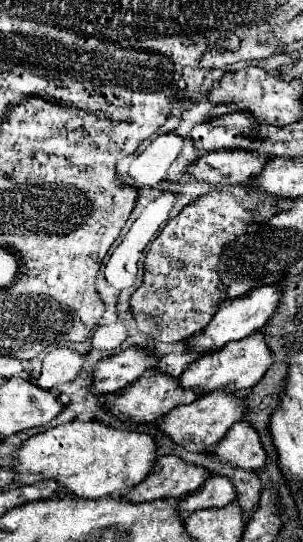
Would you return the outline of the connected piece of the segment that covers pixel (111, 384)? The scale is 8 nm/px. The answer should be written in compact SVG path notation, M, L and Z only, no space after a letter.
M129 347L117 355L103 357L93 369L91 391L103 395L117 393L139 379L143 373L151 371L155 365L157 359L141 347Z

